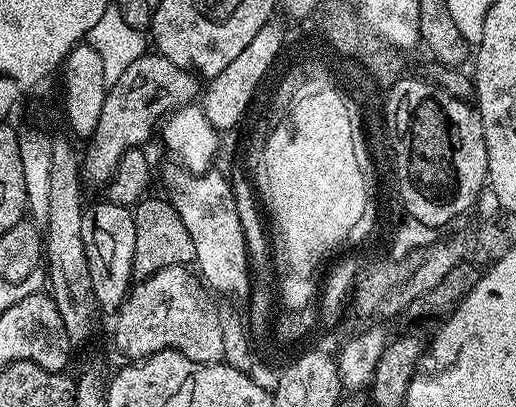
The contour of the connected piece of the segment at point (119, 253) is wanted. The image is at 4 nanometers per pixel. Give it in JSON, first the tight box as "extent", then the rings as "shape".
{"extent":[83,204,135,314],"shape":[[[93,204],[83,211],[83,246],[87,250],[87,266],[91,270],[91,286],[95,290],[98,309],[105,308],[110,314],[121,311],[126,296],[131,291],[131,281],[134,279],[133,259],[135,258],[135,222],[132,211],[123,204]]]}

